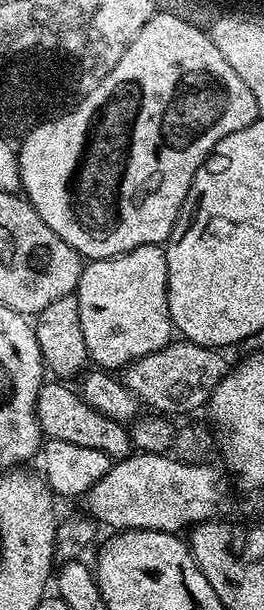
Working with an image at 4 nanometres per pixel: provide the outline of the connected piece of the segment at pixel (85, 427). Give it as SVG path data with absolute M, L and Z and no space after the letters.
M42 384L37 396L37 422L42 434L48 440L75 443L79 447L95 447L95 451L103 451L110 459L130 456L129 429L122 422L108 418L95 407L87 404L76 390L74 392L65 386L68 384L49 384Z

